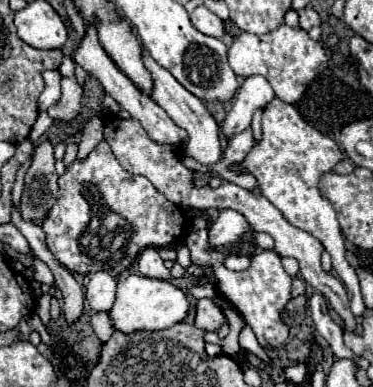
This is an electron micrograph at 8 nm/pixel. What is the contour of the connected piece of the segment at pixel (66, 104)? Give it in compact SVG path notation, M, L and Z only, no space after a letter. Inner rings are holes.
M63 77L61 79L61 99L59 103L55 103L53 107L47 109L47 113L53 119L61 119L61 121L71 121L79 109L81 109L81 85L77 83L75 77Z

